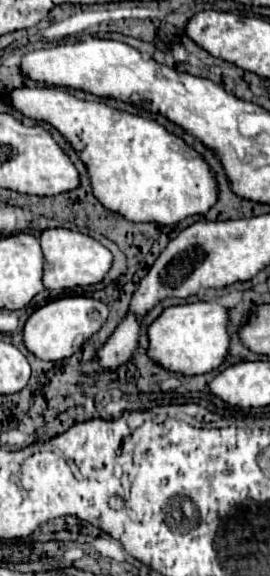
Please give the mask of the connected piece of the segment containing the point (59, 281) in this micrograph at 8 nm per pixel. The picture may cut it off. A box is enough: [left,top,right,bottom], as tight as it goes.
[40,229,112,289]

